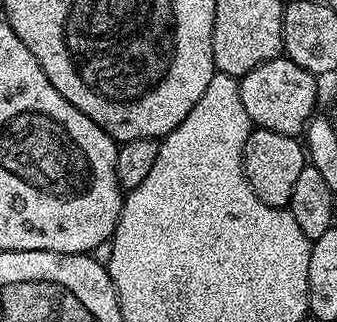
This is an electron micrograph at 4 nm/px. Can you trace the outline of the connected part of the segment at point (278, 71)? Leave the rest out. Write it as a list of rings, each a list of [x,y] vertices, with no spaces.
[[[278,56],[239,78],[242,107],[246,107],[253,126],[296,137],[303,134],[317,112],[316,81],[314,74],[298,67],[298,63],[288,60],[287,56]]]

